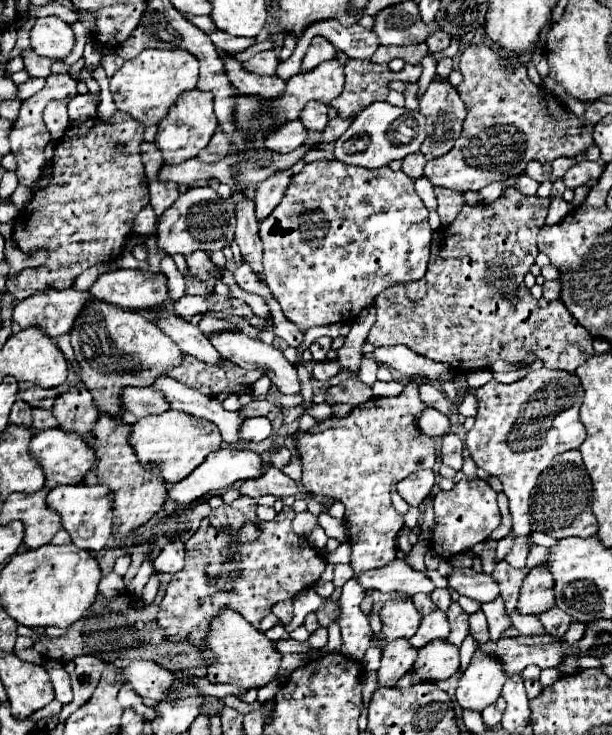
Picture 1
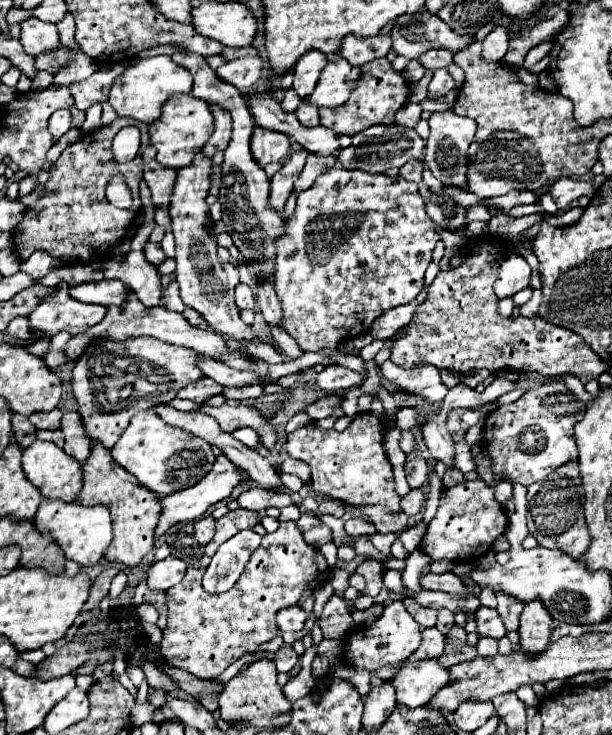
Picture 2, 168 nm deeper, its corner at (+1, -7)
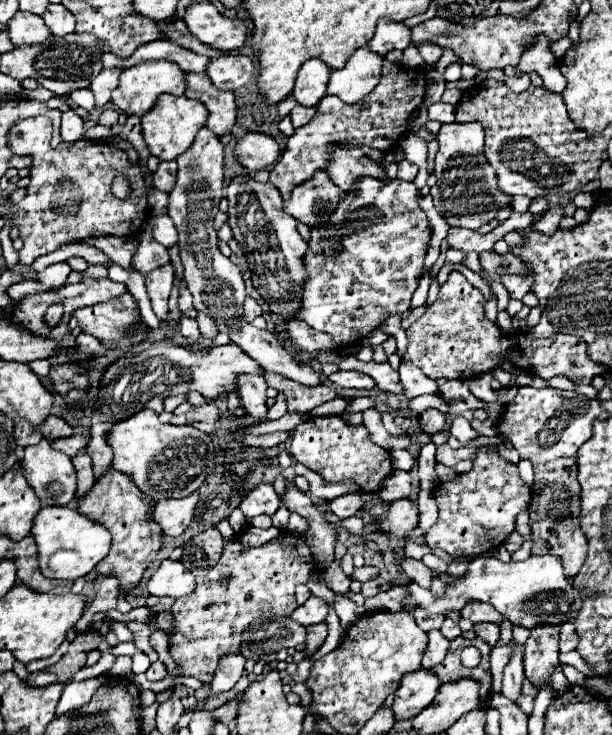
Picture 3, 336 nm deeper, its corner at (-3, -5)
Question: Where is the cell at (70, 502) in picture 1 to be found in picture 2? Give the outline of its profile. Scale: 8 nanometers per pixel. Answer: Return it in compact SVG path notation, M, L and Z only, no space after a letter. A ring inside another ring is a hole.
M44 499L38 507L36 517L34 517L34 525L40 531L52 533L56 543L62 547L64 555L68 559L76 561L82 567L96 565L104 557L104 553L106 553L106 549L112 541L110 513L108 513L106 505L86 507L86 505L80 505L78 501L66 503L66 501L48 501L48 499Z

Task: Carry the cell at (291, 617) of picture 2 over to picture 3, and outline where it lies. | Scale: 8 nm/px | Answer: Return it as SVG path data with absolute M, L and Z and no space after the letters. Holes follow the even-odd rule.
M310 597L304 605L300 605L292 613L292 619L298 621L300 625L312 625L312 623L322 623L326 615L328 615L328 603L320 597Z

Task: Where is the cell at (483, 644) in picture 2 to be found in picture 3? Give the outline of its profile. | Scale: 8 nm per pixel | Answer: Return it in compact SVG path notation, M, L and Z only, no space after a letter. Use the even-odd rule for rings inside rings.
M504 645L504 647L492 647L490 653L490 671L492 671L492 691L500 693L502 691L502 671L506 667L508 657L512 657L514 647Z

